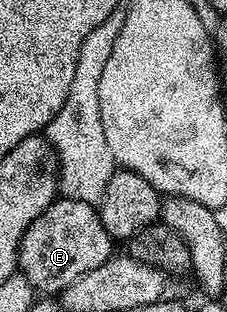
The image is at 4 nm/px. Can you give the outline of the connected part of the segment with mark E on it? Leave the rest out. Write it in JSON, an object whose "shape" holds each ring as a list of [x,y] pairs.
{"shape":[[[60,197],[52,202],[49,208],[45,208],[45,212],[41,212],[41,216],[37,216],[37,220],[33,220],[33,224],[29,224],[29,228],[23,233],[23,239],[19,242],[17,270],[29,280],[29,284],[34,286],[36,291],[55,296],[66,286],[73,284],[73,280],[85,276],[85,272],[93,272],[93,268],[101,268],[101,264],[109,261],[113,257],[111,245],[111,233],[105,228],[105,224],[101,224],[99,211],[92,203]]]}

